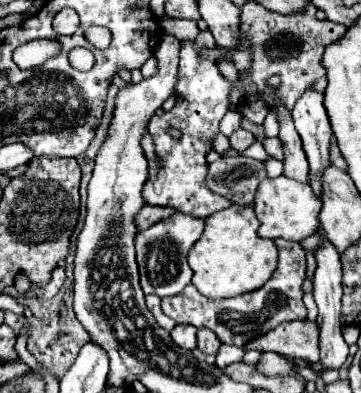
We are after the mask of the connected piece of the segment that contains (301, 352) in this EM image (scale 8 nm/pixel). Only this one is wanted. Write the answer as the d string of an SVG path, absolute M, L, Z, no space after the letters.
M293 321L293 323L281 323L273 331L249 341L245 345L245 351L249 349L271 351L285 357L299 357L317 363L317 355L319 355L317 339L319 339L317 323Z

